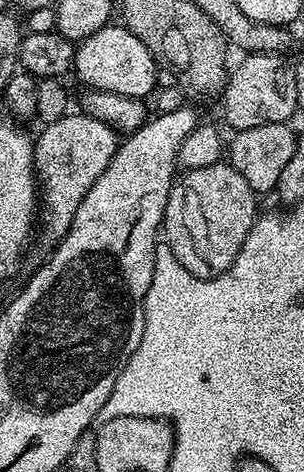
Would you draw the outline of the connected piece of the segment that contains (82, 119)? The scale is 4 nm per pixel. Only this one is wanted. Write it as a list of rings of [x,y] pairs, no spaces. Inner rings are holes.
[[[71,113],[52,121],[36,135],[34,169],[40,184],[40,235],[49,245],[57,245],[70,232],[80,201],[100,181],[100,173],[108,169],[120,142],[119,132],[103,120]]]

